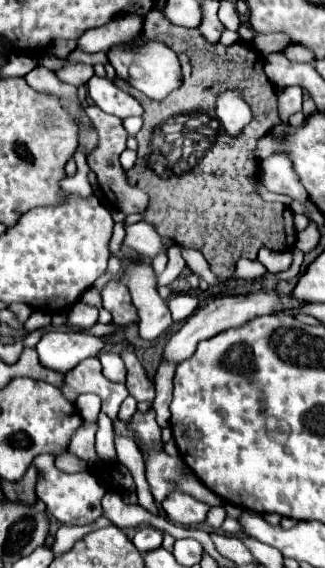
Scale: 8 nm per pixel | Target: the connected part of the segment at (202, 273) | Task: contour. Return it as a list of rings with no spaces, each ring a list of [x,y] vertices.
[[[173,242],[172,247],[175,246],[180,249],[182,257],[193,274],[205,280],[210,286],[214,286],[216,283],[222,282],[222,280],[217,279],[211,271],[208,271],[208,263],[199,251],[187,249],[182,245]]]

